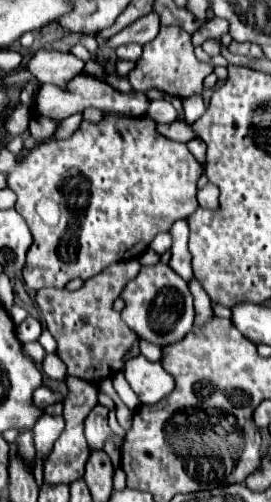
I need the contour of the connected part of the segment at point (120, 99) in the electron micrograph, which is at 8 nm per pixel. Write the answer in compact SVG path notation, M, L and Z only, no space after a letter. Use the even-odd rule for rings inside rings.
M81 73L81 75L77 75L75 79L69 81L67 91L61 91L55 85L41 85L33 109L39 115L49 115L49 117L61 121L61 119L67 119L73 113L83 113L87 107L97 107L101 111L115 111L115 113L123 113L123 115L145 115L147 105L149 105L149 101L143 93L137 93L137 91L121 93L121 91L113 89L111 85L107 85L105 81L97 81L95 77L87 77L85 73Z

